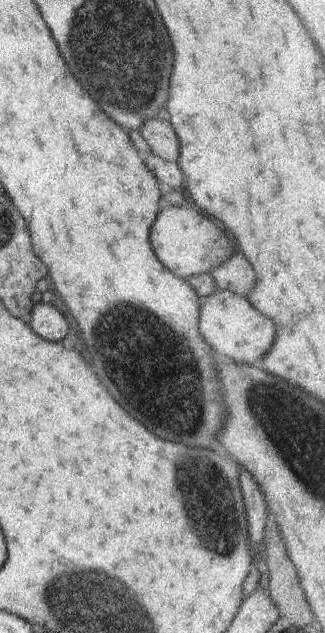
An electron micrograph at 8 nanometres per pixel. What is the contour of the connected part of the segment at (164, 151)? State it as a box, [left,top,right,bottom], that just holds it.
[140,117,180,162]

